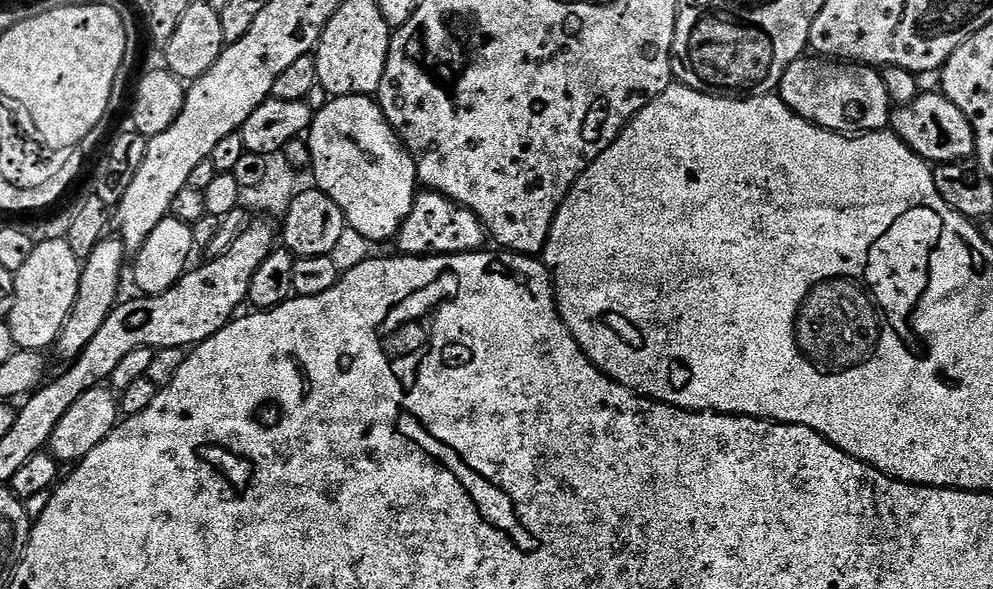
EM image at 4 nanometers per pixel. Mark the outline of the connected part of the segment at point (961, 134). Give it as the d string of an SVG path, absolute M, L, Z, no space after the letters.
M924 92L921 96L914 97L909 104L904 104L901 108L899 105L892 113L891 131L895 132L899 140L906 142L914 154L933 165L975 157L976 139L966 114L962 114L962 110L958 110L958 106L954 106L954 102L950 102L947 96L936 92Z

